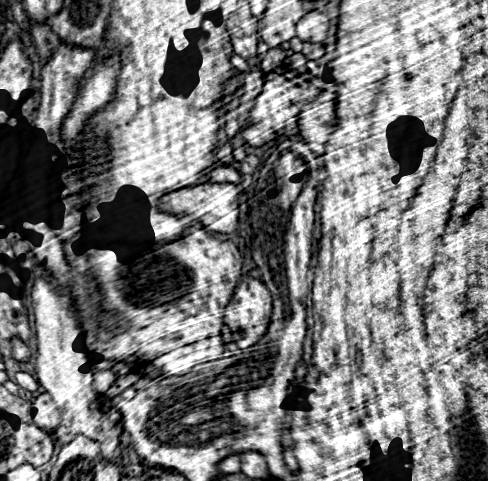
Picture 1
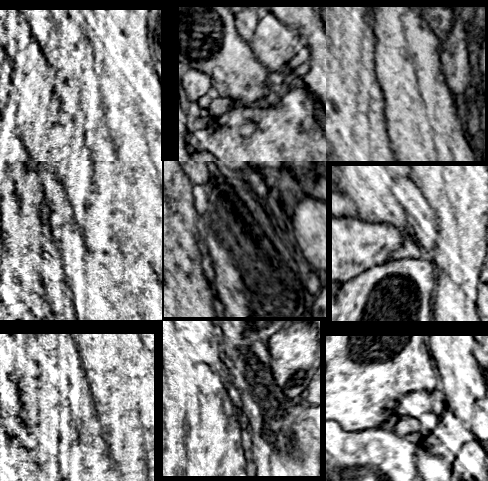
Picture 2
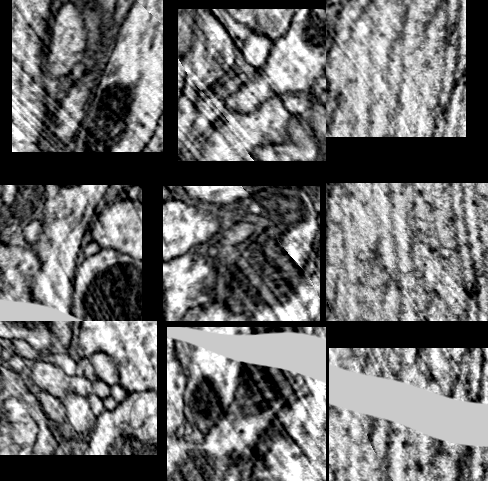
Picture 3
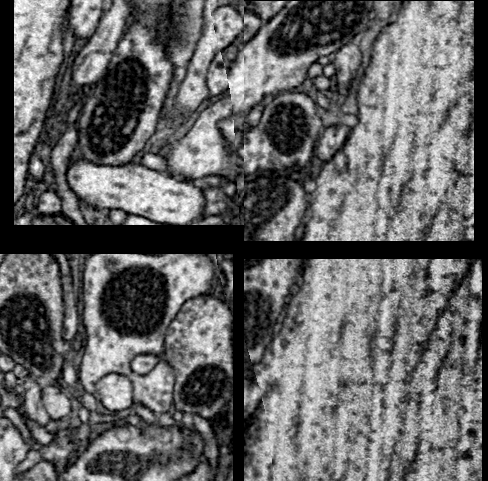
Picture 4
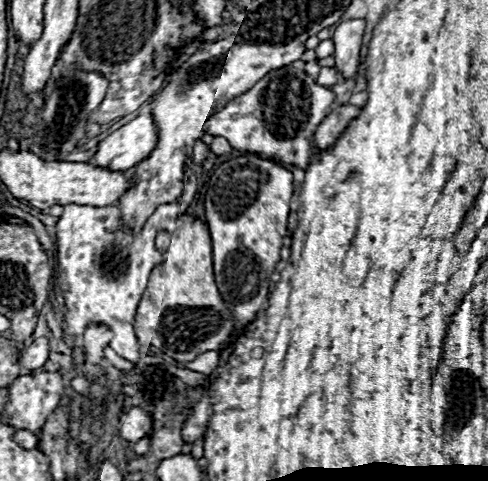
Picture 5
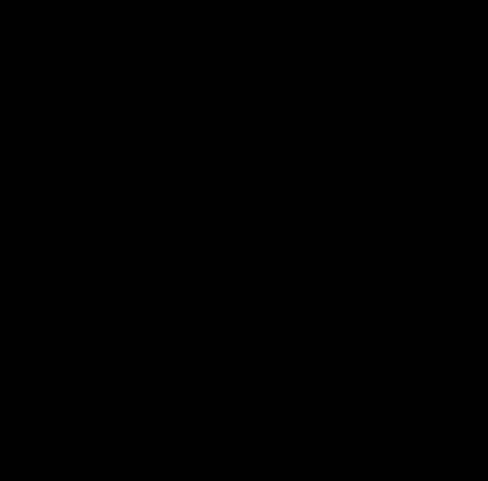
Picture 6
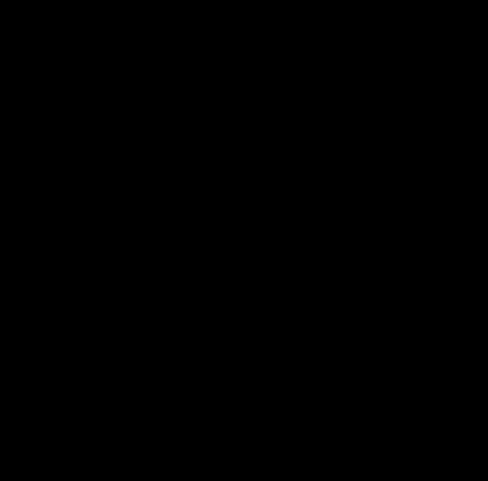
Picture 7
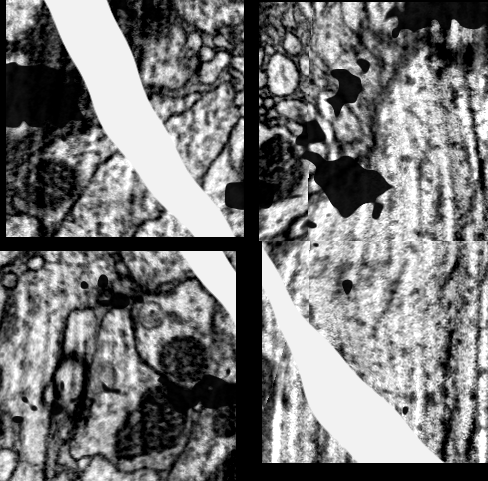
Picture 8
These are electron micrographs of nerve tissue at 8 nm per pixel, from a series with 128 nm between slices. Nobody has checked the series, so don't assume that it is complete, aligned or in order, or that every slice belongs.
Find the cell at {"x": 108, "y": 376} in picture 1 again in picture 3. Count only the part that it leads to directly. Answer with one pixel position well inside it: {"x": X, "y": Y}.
{"x": 104, "y": 368}

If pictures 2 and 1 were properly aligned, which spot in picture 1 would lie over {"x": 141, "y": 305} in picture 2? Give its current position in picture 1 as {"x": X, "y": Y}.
{"x": 380, "y": 266}

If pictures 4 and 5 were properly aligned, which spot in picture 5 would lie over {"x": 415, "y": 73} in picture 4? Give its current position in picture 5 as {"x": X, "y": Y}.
{"x": 420, "y": 32}

